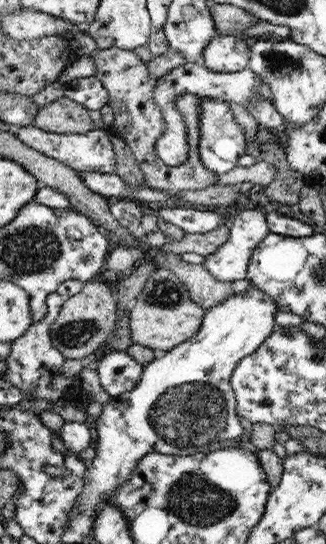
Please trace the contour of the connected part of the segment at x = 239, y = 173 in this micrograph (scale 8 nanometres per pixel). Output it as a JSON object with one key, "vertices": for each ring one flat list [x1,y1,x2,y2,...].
{"vertices":[[259,160,247,166,237,164,229,172,219,174,215,185,225,186,225,184,237,184,238,182,253,182,254,184,266,186,275,180,275,175,277,175,277,170,273,164]]}

